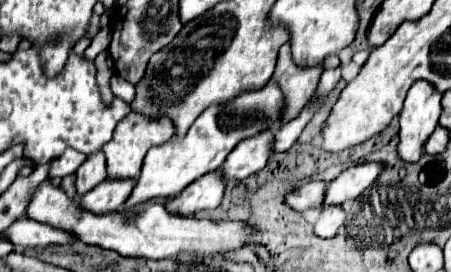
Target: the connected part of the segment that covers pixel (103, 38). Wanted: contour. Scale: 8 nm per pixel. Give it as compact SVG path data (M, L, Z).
M110 26L102 27L98 31L98 35L92 39L90 47L84 51L84 58L94 61L98 53L102 53L102 51L108 49L108 45L110 45Z

